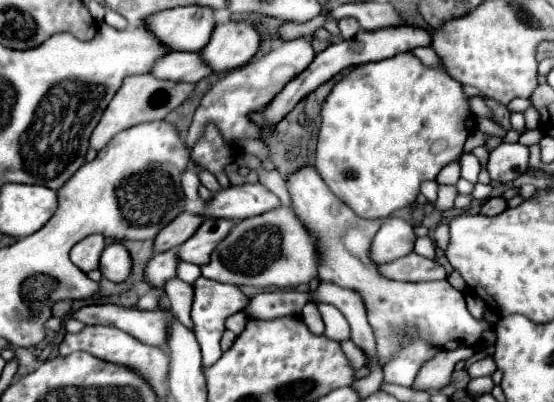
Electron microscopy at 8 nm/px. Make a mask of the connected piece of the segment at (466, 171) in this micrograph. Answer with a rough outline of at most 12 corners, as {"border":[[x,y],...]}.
{"border":[[474,153],[460,157],[460,175],[476,183],[480,161]]}

